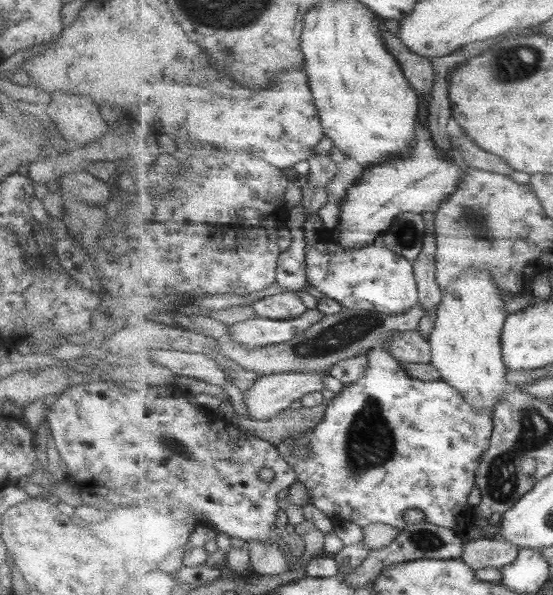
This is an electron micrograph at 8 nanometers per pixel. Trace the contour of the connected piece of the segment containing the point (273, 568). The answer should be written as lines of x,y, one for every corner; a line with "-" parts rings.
248,543
250,547
250,561
255,573
261,576
282,574
291,565
278,545
271,543

